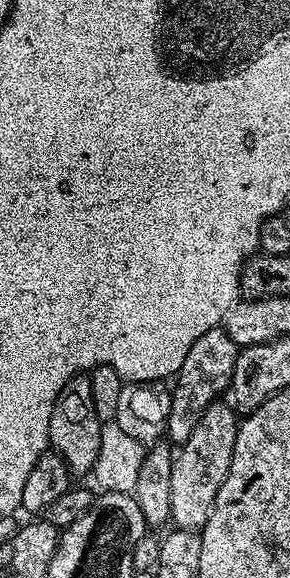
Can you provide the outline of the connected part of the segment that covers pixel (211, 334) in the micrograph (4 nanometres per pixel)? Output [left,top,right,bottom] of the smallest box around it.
[164,326,239,445]

